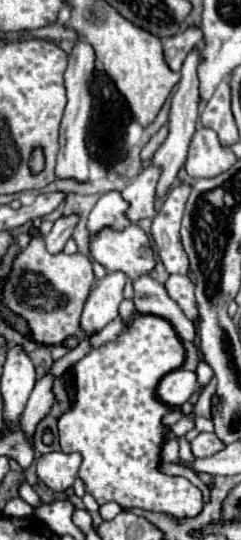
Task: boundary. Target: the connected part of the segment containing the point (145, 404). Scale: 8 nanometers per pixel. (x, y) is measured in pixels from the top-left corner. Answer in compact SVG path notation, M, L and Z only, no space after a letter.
M136 313L132 315L132 323L130 319L126 321L126 329L122 331L122 335L118 335L116 341L110 341L90 351L90 355L86 355L74 365L75 401L58 419L58 441L62 453L78 451L82 455L78 477L84 481L86 493L90 493L98 501L98 505L116 501L124 505L124 509L140 507L148 511L166 511L174 517L194 517L202 511L204 499L202 491L196 485L192 485L184 477L172 477L160 471L162 445L168 433L168 427L162 423L162 417L172 409L160 399L156 399L156 387L166 373L184 365L184 357L186 351L182 347L182 341L166 319L158 315Z

